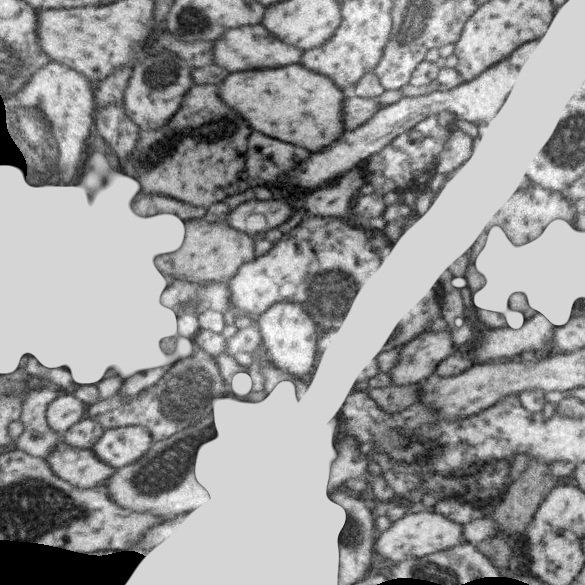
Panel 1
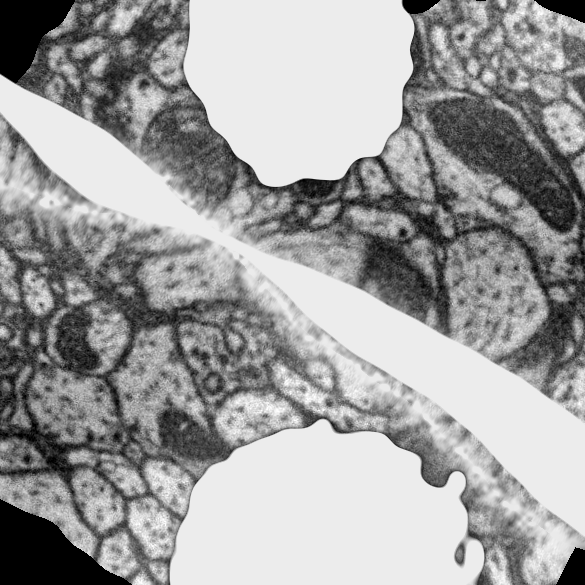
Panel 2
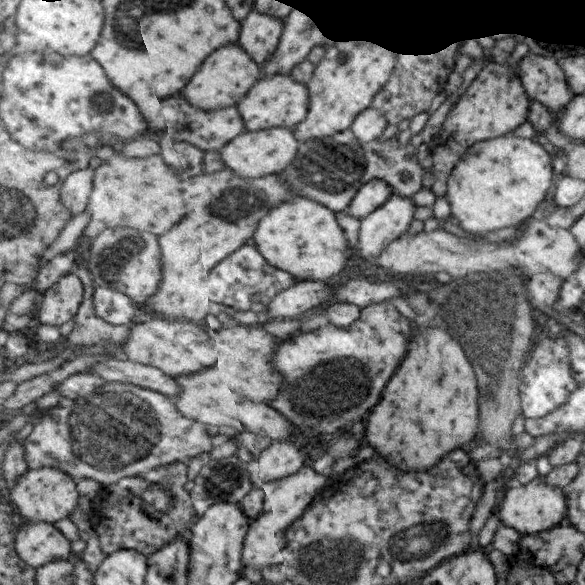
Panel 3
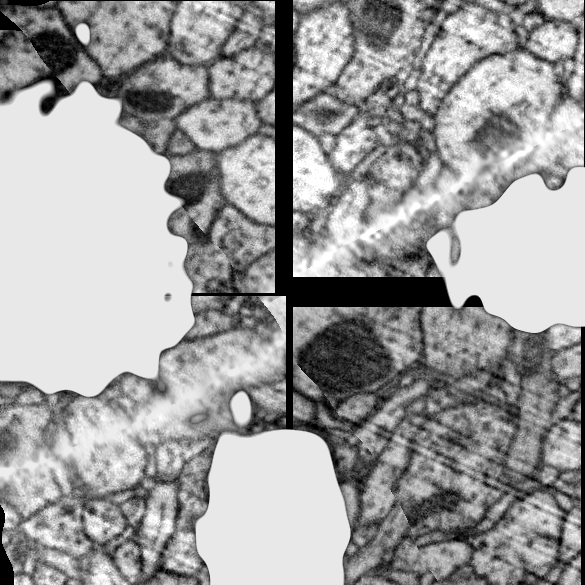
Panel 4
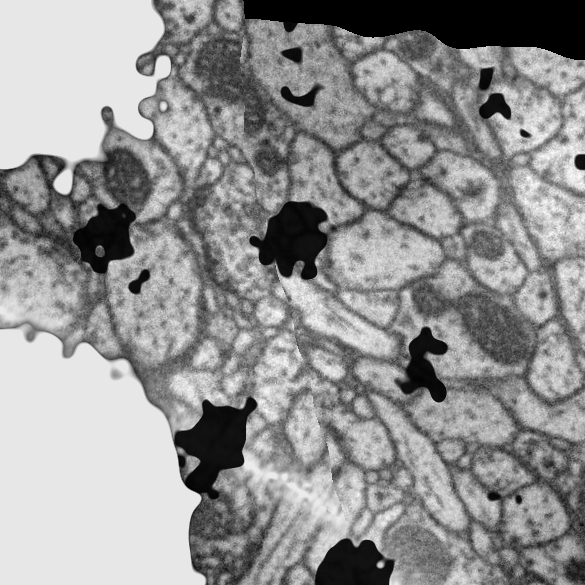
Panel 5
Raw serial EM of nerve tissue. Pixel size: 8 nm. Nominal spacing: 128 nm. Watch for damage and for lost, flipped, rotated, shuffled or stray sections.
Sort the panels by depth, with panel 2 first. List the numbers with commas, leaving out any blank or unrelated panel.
2, 3, 4, 1, 5

